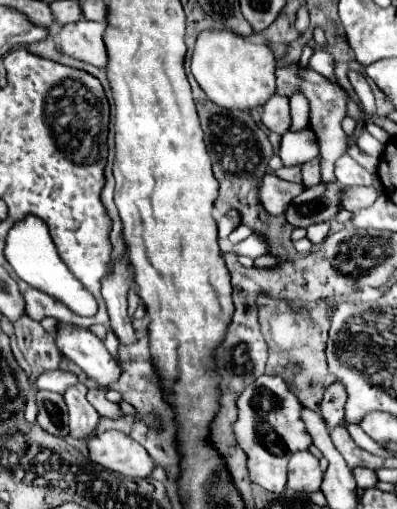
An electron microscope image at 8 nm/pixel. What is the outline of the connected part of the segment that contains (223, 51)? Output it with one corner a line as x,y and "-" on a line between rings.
203,29
195,41
191,73
205,95
223,109
257,109
273,97
275,57
269,45
251,43
249,39
227,29

